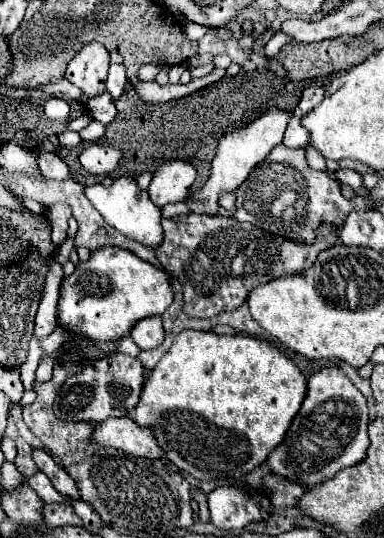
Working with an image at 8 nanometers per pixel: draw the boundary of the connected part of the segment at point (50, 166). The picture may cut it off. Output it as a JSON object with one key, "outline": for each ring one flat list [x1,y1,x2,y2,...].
{"outline":[[41,153,39,155,39,169,47,179,65,181,71,177,69,167,65,165,65,161,57,153]]}

